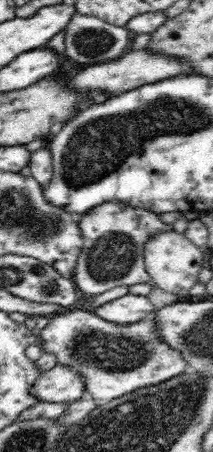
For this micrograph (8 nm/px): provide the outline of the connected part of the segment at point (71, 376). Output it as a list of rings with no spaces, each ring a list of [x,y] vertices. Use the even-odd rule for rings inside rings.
[[[60,364],[38,375],[30,389],[36,401],[63,404],[78,401],[84,392],[80,376]]]

